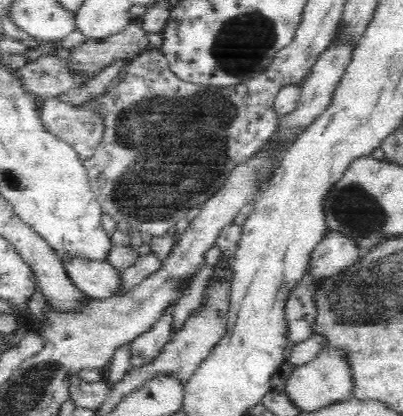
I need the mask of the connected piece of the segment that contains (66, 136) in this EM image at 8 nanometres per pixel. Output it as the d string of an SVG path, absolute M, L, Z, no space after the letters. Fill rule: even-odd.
M51 97L41 101L40 105L39 115L45 131L71 146L82 161L92 159L105 130L100 114L94 112L94 99L74 106L61 101L58 97Z

